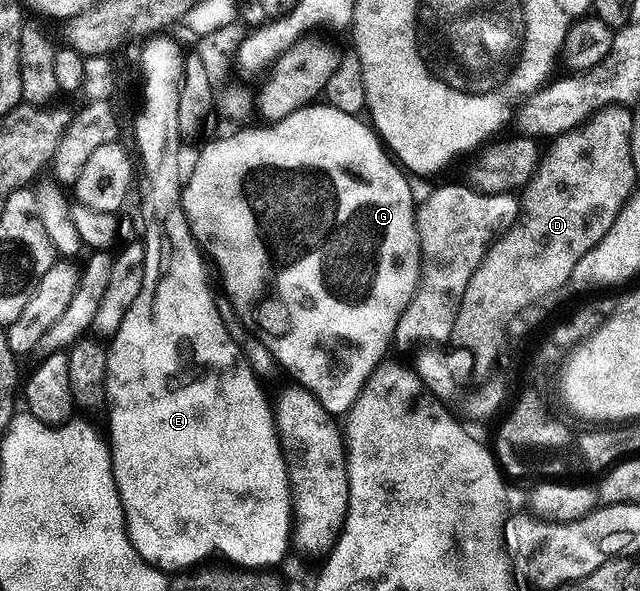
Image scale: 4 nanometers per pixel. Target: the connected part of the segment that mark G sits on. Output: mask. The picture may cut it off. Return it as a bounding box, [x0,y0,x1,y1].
[181,101,421,417]

